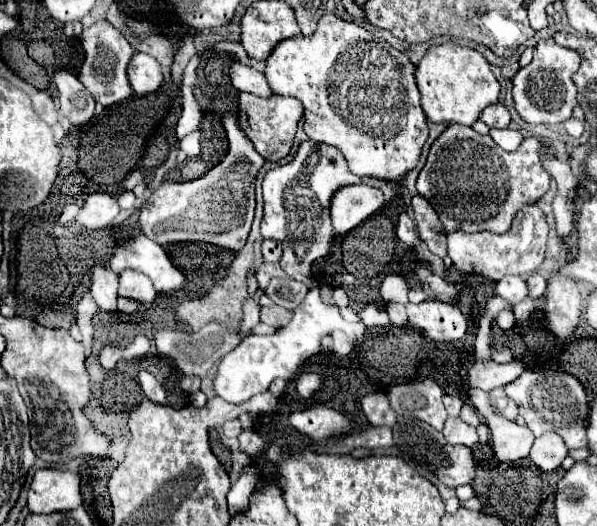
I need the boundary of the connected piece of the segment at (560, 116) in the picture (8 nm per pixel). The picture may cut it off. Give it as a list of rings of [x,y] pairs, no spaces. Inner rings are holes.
[[[552,37],[538,41],[534,47],[532,63],[520,69],[512,81],[512,97],[518,115],[530,125],[564,123],[572,115],[574,105],[578,103],[576,85],[572,83],[572,75],[578,71],[578,67],[580,67],[580,53],[556,45]]]

